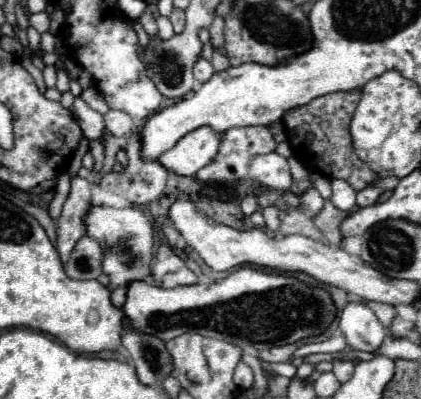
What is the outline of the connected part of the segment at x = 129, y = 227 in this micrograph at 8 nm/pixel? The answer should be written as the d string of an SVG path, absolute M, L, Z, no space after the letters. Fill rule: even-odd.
M91 206L89 214L85 216L87 224L87 236L95 238L103 246L103 272L111 278L111 292L115 306L121 306L127 292L127 282L143 280L149 274L149 262L151 262L151 248L153 248L153 228L147 216L133 208L109 208L109 206ZM105 240L123 240L119 246L107 246Z

